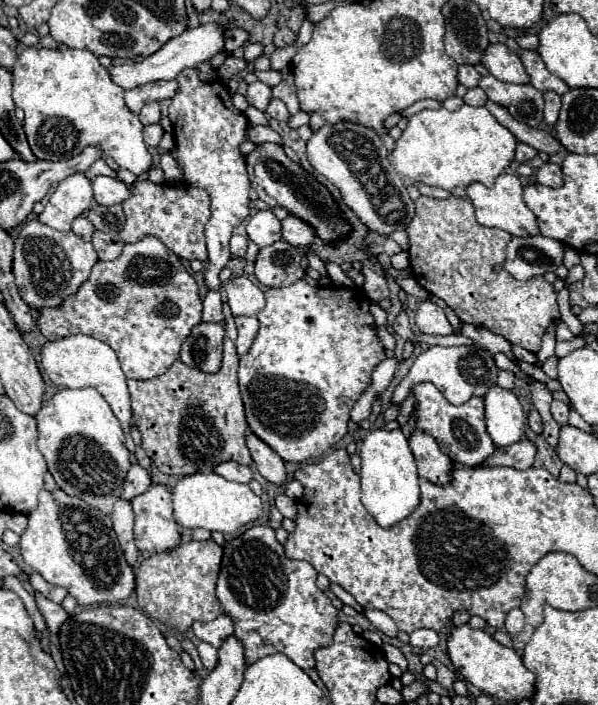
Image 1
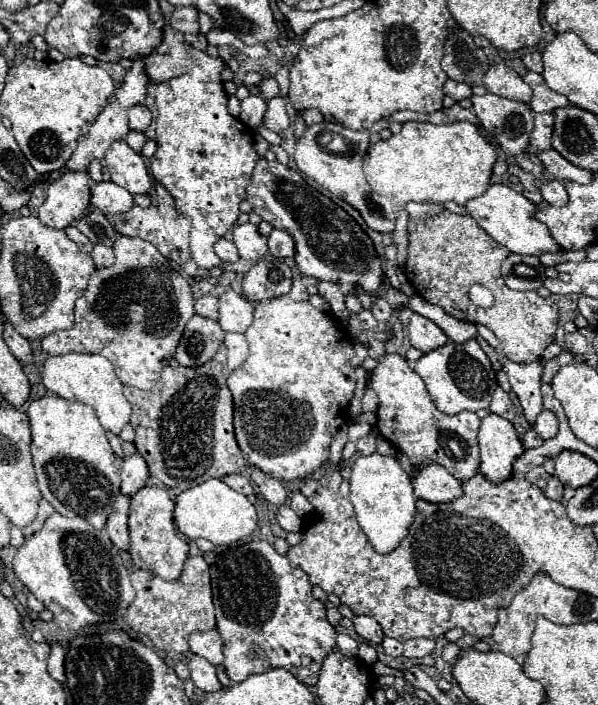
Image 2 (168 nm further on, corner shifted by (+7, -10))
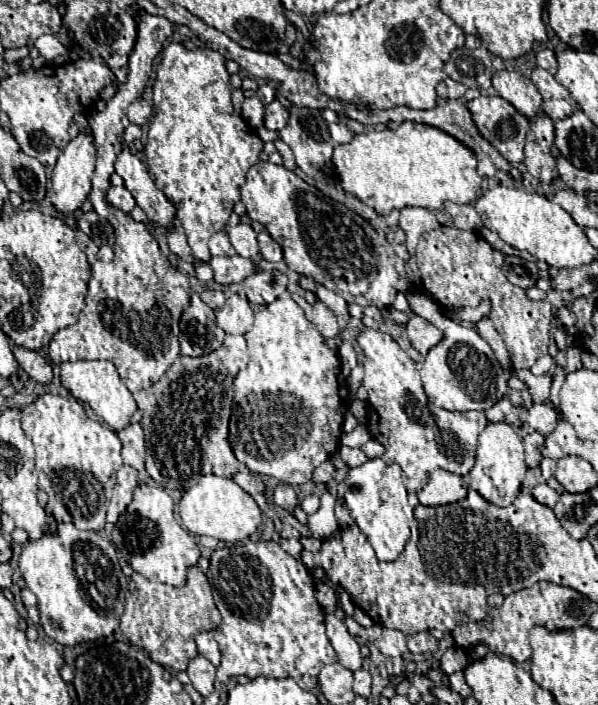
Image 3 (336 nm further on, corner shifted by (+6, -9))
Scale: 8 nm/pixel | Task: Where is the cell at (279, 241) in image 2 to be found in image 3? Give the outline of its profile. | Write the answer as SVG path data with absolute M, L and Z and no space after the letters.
M261 231L261 233L257 235L257 241L259 241L259 249L261 249L259 253L261 253L261 257L263 257L265 261L277 263L277 261L283 259L281 247L271 239L271 235L269 235L267 231Z

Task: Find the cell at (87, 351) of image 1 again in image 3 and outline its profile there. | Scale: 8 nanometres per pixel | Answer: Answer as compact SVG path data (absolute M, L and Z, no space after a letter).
M77 361L61 365L61 383L77 399L91 405L91 409L115 431L121 431L129 425L131 415L137 409L137 403L131 391L121 381L115 365L111 361Z

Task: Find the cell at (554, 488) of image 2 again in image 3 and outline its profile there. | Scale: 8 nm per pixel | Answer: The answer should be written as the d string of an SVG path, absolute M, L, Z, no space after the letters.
M545 483L533 487L533 489L531 489L531 495L533 495L541 505L547 505L547 507L551 507L551 509L553 509L553 505L555 505L557 499L559 499L559 493L557 493L555 489L551 489L549 485L545 485Z

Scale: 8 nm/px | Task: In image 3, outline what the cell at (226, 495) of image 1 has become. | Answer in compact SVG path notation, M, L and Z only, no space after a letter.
M203 475L195 487L185 491L179 503L179 515L183 525L191 533L199 537L209 535L219 541L225 541L227 545L247 539L261 525L261 509L255 503L255 499L249 493L245 493L233 479L217 475Z

